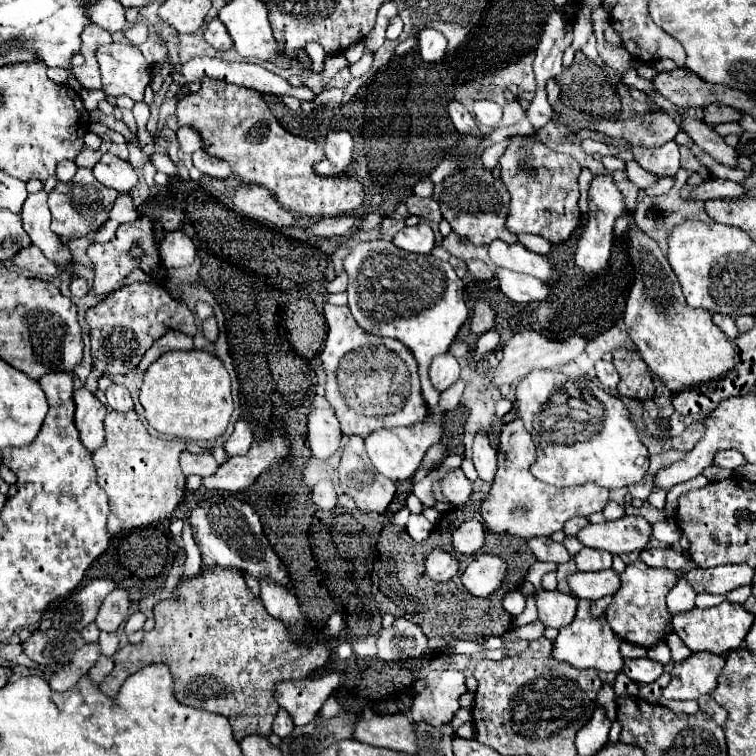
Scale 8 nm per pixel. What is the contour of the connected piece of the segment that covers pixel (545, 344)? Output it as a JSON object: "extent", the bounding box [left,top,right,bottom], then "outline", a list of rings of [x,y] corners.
{"extent":[493,331,589,387],"outline":[[[517,331],[503,347],[503,359],[499,361],[495,373],[493,373],[493,387],[501,387],[501,385],[511,385],[515,381],[519,381],[529,369],[535,367],[543,367],[543,369],[553,369],[555,365],[563,365],[567,361],[575,361],[585,347],[589,345],[589,339],[583,335],[571,335],[567,339],[549,339],[541,333],[535,331]]]}

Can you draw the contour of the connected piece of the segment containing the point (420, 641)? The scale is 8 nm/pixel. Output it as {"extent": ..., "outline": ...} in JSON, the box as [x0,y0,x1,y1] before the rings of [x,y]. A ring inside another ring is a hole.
{"extent":[377,619,427,661],"outline":[[[395,619],[389,629],[383,629],[377,639],[377,657],[383,661],[399,661],[419,657],[427,649],[427,637],[415,623]]]}

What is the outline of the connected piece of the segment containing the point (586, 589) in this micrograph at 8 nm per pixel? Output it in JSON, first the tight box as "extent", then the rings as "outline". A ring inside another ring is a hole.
{"extent":[567,569,621,599],"outline":[[[611,569],[607,571],[597,571],[597,573],[573,573],[567,577],[567,585],[571,589],[571,593],[581,599],[601,599],[605,595],[613,595],[617,593],[621,581],[619,581],[619,575],[615,575]]]}

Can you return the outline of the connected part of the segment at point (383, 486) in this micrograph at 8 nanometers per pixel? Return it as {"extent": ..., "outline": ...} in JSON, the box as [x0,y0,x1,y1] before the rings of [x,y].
{"extent":[339,437,395,513],"outline":[[[349,437],[339,463],[341,489],[351,495],[361,511],[383,513],[395,495],[395,485],[373,469],[363,439]]]}

